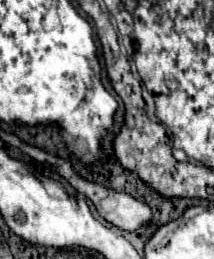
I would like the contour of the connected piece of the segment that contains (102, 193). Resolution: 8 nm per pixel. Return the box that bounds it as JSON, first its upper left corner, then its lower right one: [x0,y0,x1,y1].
[84,182,152,232]

